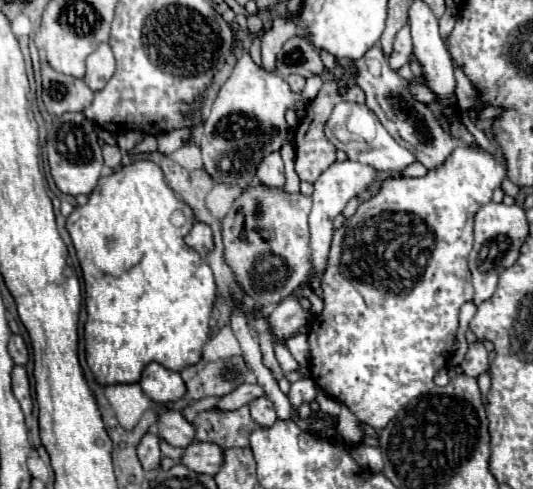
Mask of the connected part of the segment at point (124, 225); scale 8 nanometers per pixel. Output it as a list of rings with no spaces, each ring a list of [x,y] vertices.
[[[137,161],[109,177],[101,177],[89,201],[75,207],[67,217],[67,231],[85,281],[87,365],[103,387],[137,383],[143,369],[153,361],[177,373],[201,361],[203,345],[211,337],[217,287],[211,267],[183,241],[191,227],[191,207],[175,197],[153,161]]]

